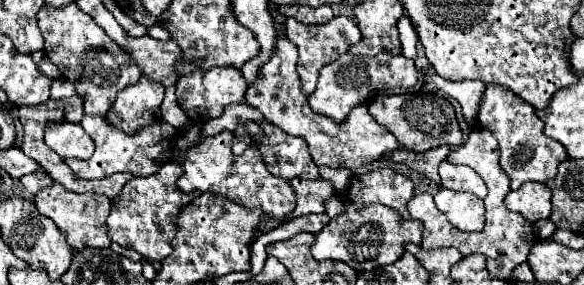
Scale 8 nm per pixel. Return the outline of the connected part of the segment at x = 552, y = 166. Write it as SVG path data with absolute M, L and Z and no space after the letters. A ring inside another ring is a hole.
M486 85L484 101L480 103L478 123L492 131L494 137L498 139L500 167L508 173L512 189L518 189L526 181L546 183L548 179L554 179L558 165L568 159L568 153L562 147L562 143L542 133L544 123L538 119L536 109L502 85Z

